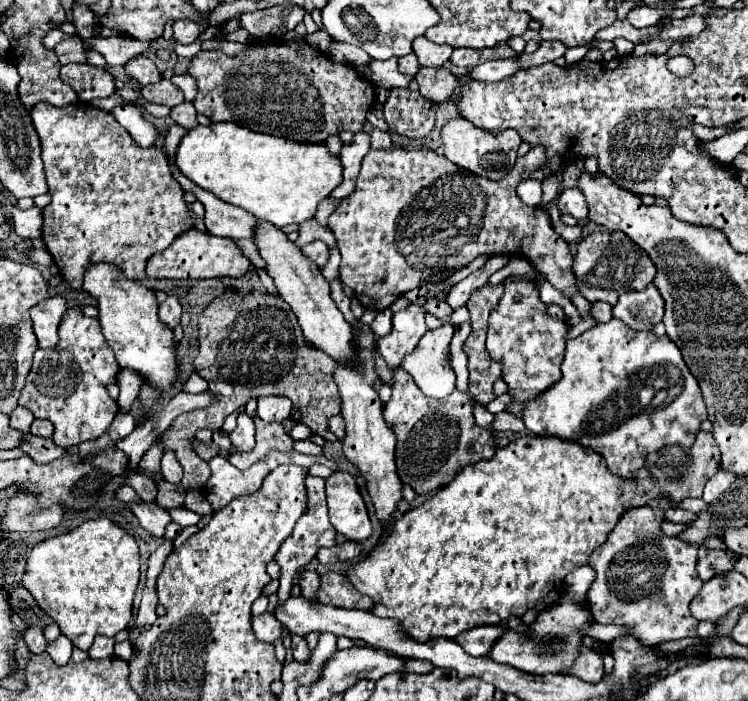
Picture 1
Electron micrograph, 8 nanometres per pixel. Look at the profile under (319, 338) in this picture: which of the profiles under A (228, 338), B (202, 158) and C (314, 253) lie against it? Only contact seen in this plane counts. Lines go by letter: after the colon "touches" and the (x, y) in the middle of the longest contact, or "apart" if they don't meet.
A: touches (303, 334)
B: touches (269, 222)
C: touches (310, 259)

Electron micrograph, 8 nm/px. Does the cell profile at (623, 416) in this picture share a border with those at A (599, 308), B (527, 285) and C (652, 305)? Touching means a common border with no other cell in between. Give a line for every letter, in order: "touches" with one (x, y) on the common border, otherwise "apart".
A: touches (605, 322)
B: touches (552, 384)
C: touches (628, 326)

